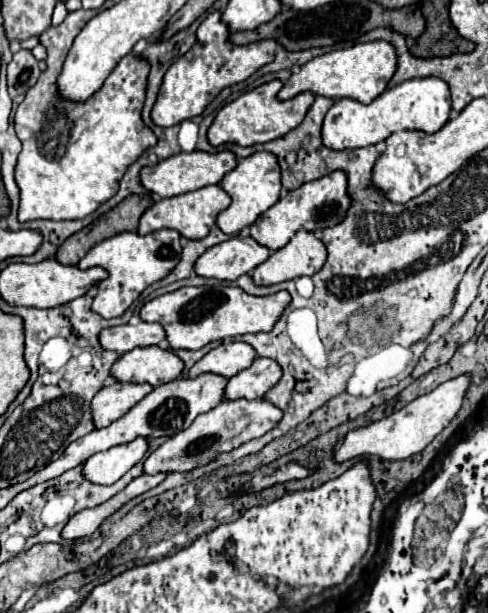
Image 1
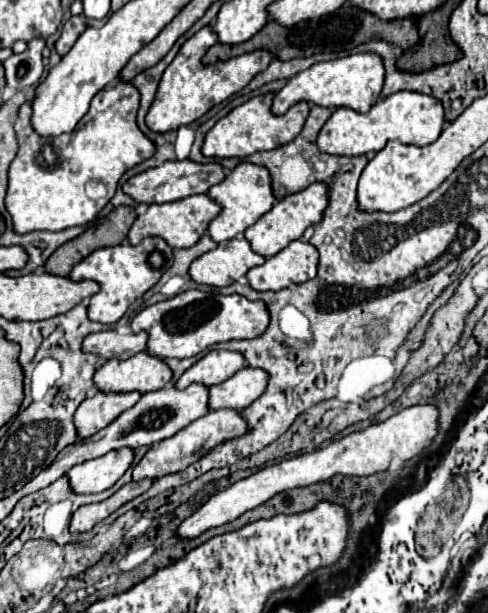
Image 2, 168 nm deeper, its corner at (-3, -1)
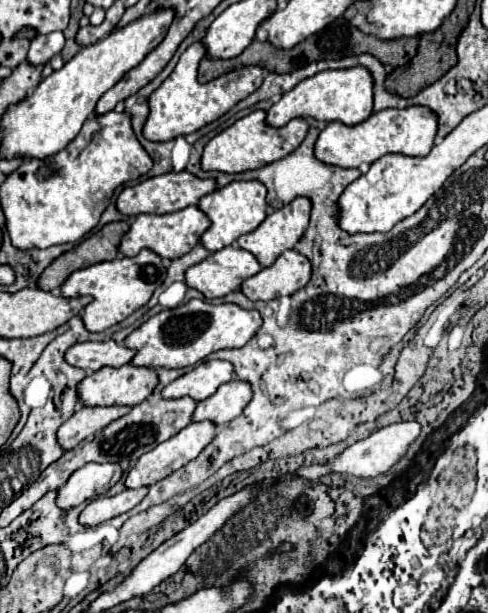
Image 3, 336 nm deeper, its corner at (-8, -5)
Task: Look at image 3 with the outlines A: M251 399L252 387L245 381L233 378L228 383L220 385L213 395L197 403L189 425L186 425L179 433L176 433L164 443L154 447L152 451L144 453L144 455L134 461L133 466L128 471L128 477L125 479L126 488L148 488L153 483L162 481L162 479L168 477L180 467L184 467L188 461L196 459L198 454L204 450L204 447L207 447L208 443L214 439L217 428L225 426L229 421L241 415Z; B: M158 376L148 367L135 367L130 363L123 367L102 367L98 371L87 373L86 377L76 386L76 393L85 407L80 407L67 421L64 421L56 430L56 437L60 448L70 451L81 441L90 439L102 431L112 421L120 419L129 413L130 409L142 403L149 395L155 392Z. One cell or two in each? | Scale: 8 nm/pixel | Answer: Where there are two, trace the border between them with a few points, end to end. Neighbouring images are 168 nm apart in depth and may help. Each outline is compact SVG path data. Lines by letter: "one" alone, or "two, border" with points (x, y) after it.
A: two, border (191, 422), (208, 420), (217, 427)
B: two, border (85, 406), (110, 406), (118, 404), (127, 405), (130, 408)

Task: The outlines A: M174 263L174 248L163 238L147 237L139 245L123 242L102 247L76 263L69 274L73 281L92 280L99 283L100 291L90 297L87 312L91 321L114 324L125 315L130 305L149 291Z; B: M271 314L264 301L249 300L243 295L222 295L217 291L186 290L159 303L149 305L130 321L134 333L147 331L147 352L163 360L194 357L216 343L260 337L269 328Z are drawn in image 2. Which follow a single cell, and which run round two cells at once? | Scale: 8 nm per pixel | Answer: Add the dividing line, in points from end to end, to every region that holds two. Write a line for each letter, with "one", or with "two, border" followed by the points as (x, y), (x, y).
A: one
B: one

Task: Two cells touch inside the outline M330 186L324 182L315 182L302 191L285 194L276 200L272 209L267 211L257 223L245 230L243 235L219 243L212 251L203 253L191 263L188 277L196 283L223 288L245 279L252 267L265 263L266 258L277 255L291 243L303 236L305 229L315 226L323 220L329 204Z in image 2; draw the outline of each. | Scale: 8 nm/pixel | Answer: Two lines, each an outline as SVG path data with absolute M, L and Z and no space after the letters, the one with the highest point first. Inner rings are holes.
M315 182L302 191L285 194L276 200L272 209L267 211L257 223L245 230L244 237L251 244L251 248L265 258L277 255L291 243L303 236L305 229L315 226L323 220L324 212L329 204L330 186L324 182Z
M240 235L233 239L229 239L229 241L219 243L212 251L207 251L207 253L203 253L203 255L197 257L195 261L191 263L188 277L202 285L223 288L235 283L235 281L237 282L245 279L249 269L263 265L265 260L266 258L263 257L263 255L259 255L259 253L253 251L251 244L245 239L244 235Z

